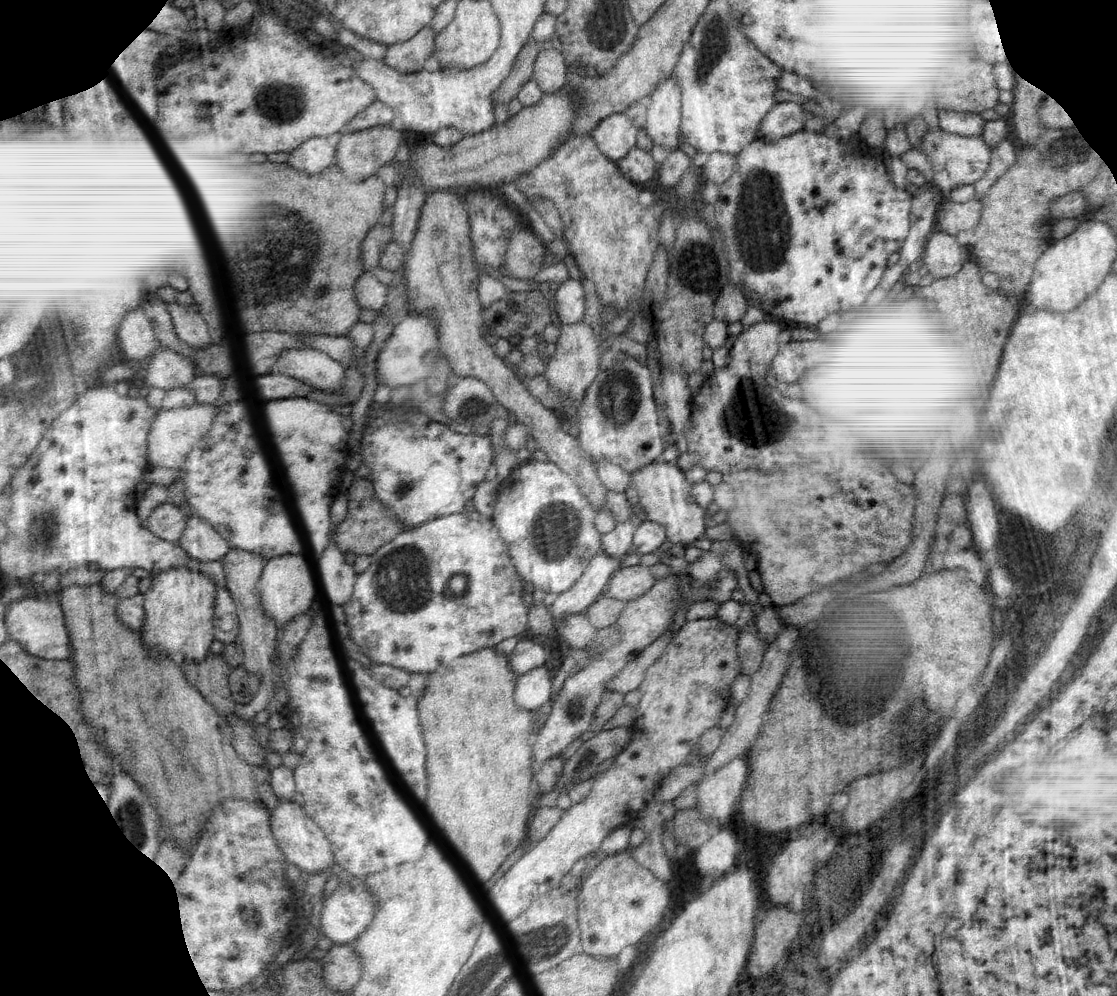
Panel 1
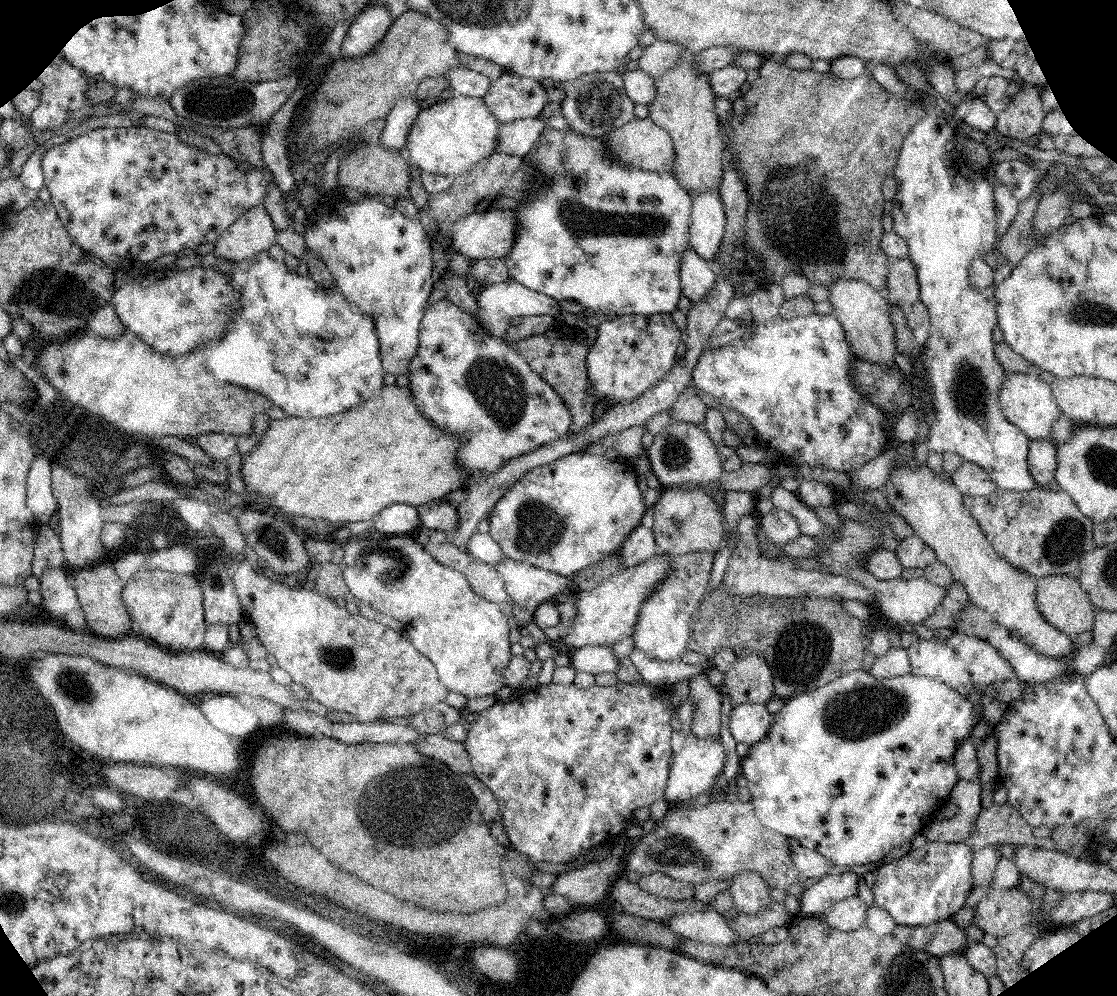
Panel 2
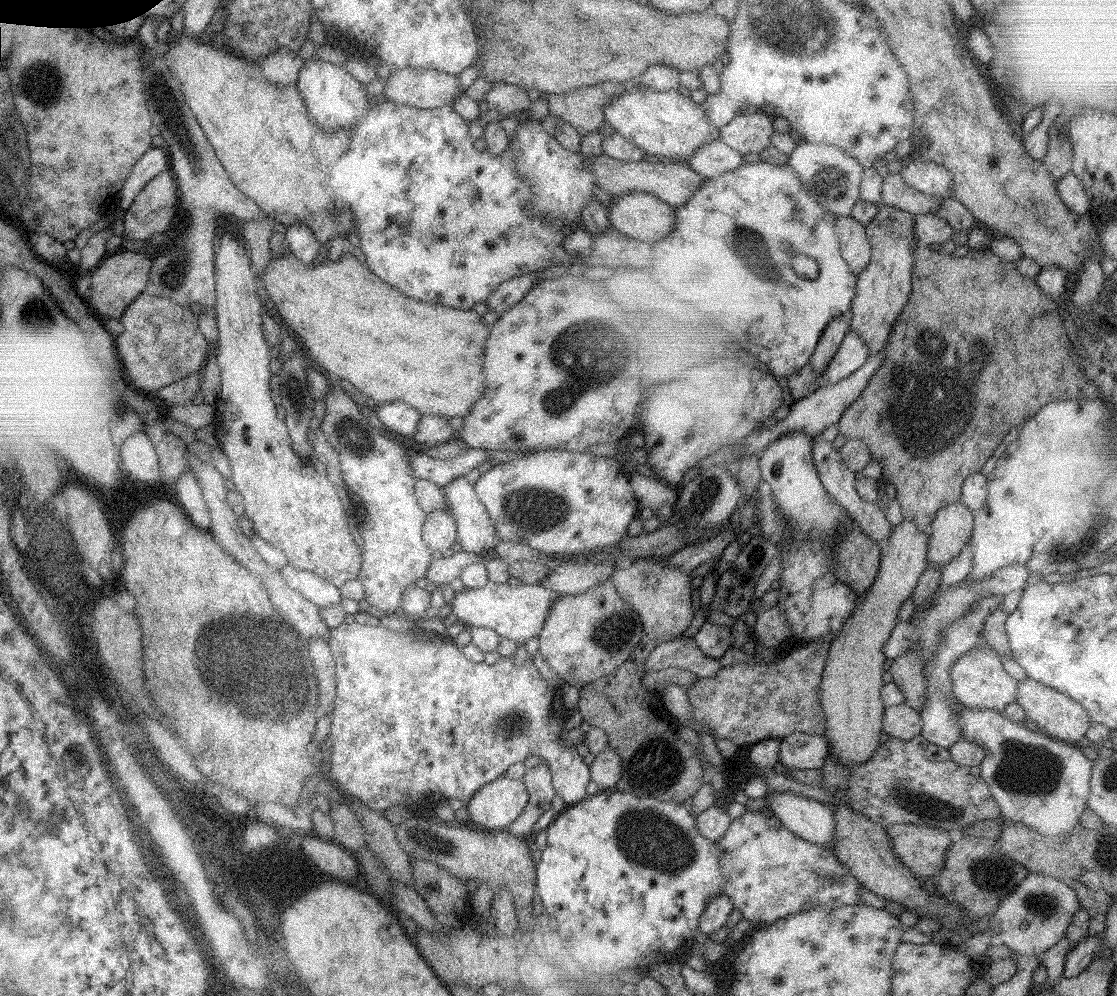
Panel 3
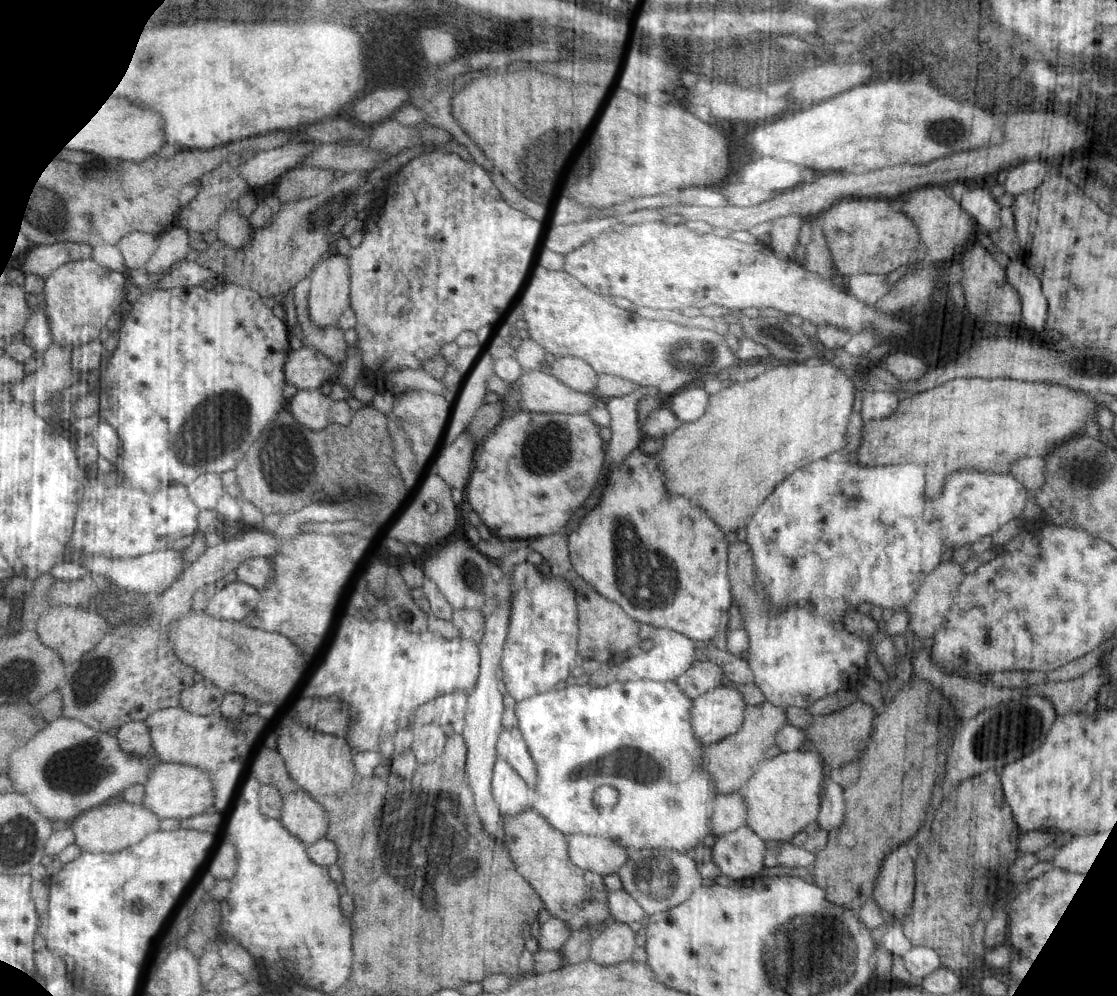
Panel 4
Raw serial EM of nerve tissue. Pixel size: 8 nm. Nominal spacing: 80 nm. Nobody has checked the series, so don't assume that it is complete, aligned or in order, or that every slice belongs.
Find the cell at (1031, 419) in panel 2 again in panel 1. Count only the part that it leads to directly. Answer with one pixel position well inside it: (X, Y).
(473, 35)

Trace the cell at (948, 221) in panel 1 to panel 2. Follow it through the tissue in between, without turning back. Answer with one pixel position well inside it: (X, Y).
(852, 913)

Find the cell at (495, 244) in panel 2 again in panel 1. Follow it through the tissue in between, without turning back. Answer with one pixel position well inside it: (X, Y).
(287, 587)

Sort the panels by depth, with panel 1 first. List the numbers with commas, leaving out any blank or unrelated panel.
1, 3, 4, 2

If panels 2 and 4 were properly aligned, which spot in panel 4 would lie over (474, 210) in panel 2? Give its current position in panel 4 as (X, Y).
(726, 736)

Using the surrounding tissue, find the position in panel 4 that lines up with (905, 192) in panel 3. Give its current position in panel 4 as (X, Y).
(605, 930)

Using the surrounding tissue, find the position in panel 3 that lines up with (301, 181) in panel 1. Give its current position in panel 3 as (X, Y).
(963, 470)

